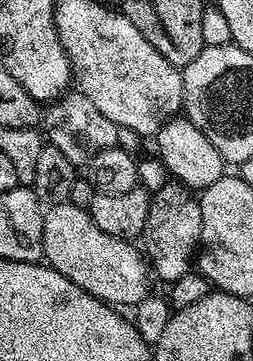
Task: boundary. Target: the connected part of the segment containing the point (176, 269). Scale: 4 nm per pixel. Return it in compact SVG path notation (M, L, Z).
M168 181L151 196L142 242L146 245L144 251L153 274L155 271L164 283L179 280L192 269L196 248L201 244L203 218L198 199L191 195L189 188L176 181Z

